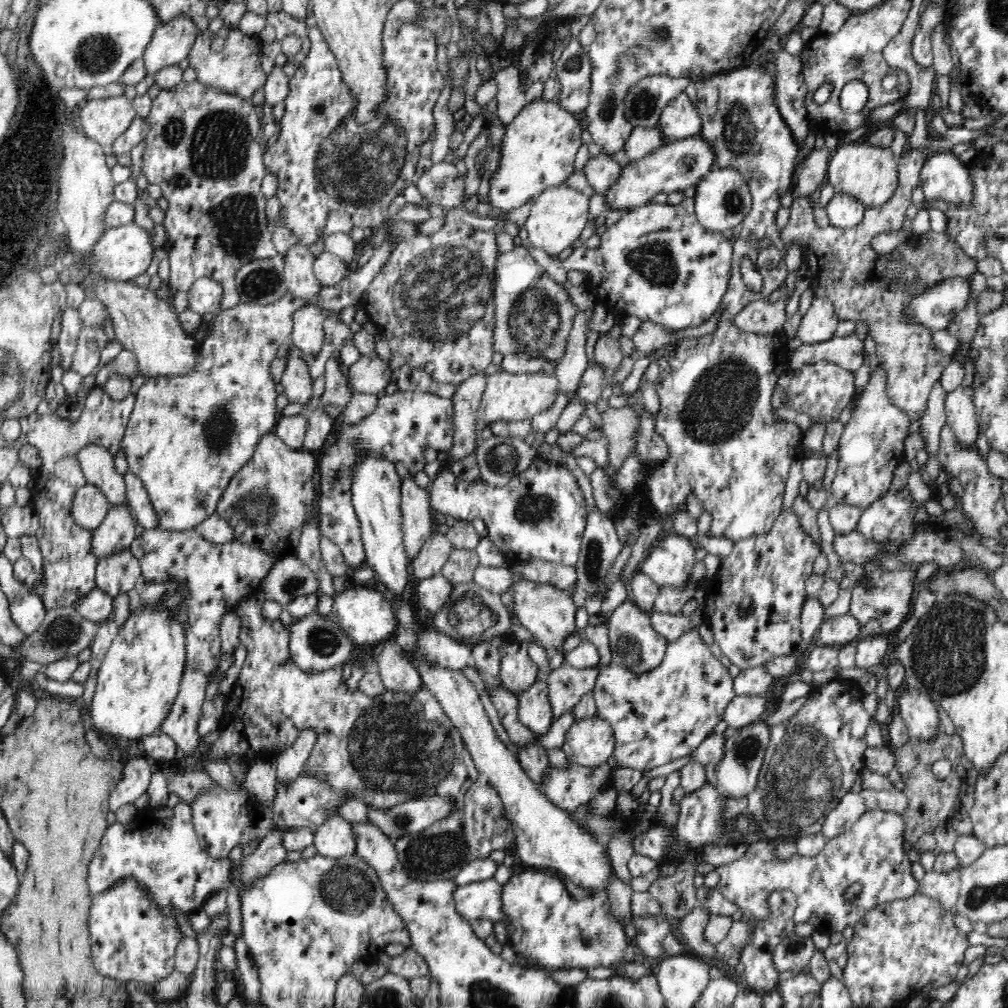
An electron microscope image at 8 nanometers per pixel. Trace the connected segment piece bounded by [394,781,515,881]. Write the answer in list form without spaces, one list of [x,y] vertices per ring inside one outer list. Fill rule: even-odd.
[[[474,781],[463,794],[460,804],[421,837],[404,835],[395,840],[400,864],[412,877],[419,880],[450,880],[469,862],[489,858],[492,850],[508,850],[513,847],[515,833],[505,819],[505,808],[496,788],[481,781]]]

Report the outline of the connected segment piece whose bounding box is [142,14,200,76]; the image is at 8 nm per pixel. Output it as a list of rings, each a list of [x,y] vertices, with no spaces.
[[[179,14],[160,24],[142,56],[148,76],[155,76],[158,70],[172,64],[178,65],[184,60],[199,33],[194,21],[187,15]]]

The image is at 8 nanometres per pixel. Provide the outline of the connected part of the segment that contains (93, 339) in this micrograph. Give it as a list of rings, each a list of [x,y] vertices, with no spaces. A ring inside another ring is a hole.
[[[103,325],[84,326],[80,332],[71,364],[71,368],[80,376],[85,377],[96,372],[101,352],[109,340],[103,328]]]

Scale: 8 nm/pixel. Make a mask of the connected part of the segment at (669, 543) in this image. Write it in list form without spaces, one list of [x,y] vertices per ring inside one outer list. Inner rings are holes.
[[[666,536],[641,562],[640,571],[660,586],[685,586],[692,572],[694,545],[680,536]]]

